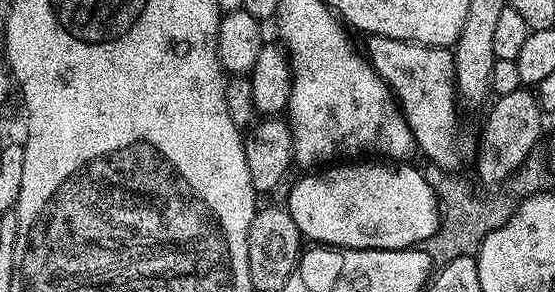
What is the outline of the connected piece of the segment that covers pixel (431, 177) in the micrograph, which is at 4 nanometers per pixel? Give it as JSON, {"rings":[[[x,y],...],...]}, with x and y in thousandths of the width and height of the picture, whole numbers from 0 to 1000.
{"rings":[[[771,562],[768,575],[760,582],[760,599],[780,640],[791,688],[791,774],[766,832],[769,866],[786,911],[796,914],[816,887],[861,870],[876,812],[921,764],[921,743],[932,712],[930,678],[861,675],[831,610],[820,606],[827,599],[807,599],[778,562]]]}

